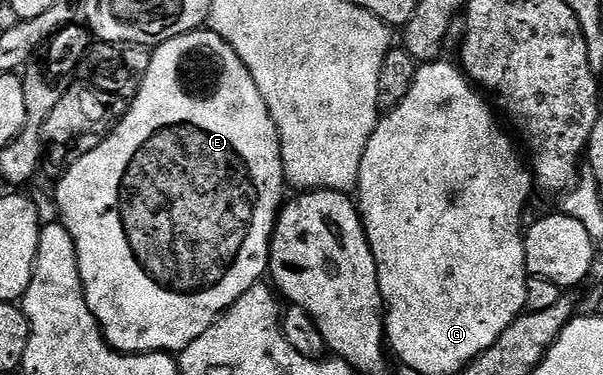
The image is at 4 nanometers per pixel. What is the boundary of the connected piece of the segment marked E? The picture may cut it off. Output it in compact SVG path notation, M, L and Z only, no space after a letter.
M210 30L187 32L183 36L178 36L177 38L167 40L165 43L158 45L151 53L149 70L141 82L139 93L135 95L134 100L130 101L127 113L123 115L122 122L107 135L105 142L101 142L101 146L97 146L89 154L80 156L79 161L77 161L72 168L66 169L66 171L58 177L58 180L59 185L55 188L55 204L59 207L58 219L69 230L69 234L75 243L75 249L79 255L79 277L83 283L83 292L87 295L89 310L95 315L95 320L99 323L99 327L102 328L103 336L107 339L107 343L110 344L115 351L126 352L128 354L138 354L141 352L170 352L172 354L181 354L194 340L201 338L201 334L205 334L205 330L209 330L214 326L216 320L218 320L227 309L235 305L237 298L241 298L254 284L260 283L260 281L268 275L269 265L271 263L271 236L275 232L275 222L279 219L280 211L285 203L283 191L288 191L289 188L287 176L283 172L283 155L281 154L281 146L279 145L277 126L265 106L265 98L261 94L261 90L257 90L257 82L253 82L253 74L249 74L245 62L241 62L241 58L233 50L233 46L229 42L225 42L221 39L217 33Z

